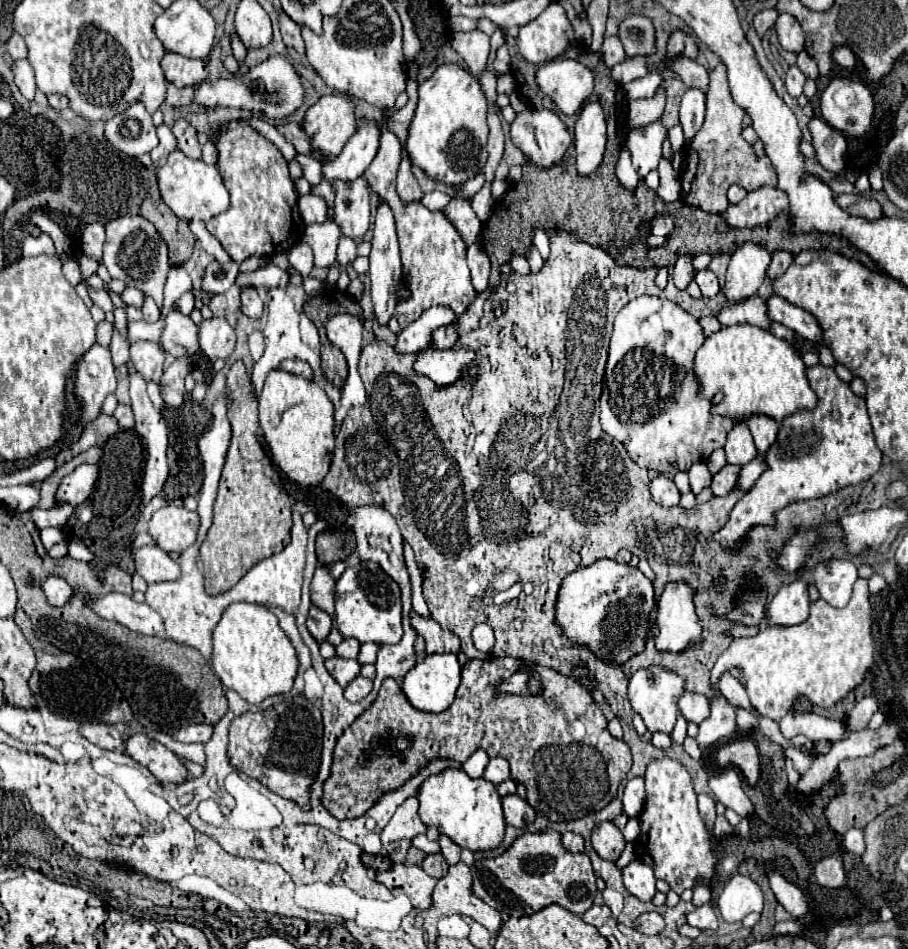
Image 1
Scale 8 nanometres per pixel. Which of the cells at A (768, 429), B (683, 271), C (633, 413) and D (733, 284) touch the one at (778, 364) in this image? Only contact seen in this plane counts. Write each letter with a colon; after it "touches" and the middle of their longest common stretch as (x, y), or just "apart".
A: touches (766, 416)
B: apart
C: touches (698, 387)
D: apart

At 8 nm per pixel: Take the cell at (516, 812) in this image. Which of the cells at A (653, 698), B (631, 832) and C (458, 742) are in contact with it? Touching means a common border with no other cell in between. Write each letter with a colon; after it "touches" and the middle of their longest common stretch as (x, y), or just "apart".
A: apart
B: apart
C: touches (530, 805)

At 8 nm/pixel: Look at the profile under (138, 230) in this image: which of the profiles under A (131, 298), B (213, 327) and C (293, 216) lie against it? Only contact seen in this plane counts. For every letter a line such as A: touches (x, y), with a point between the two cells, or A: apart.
A: touches (136, 288)
B: apart
C: apart

